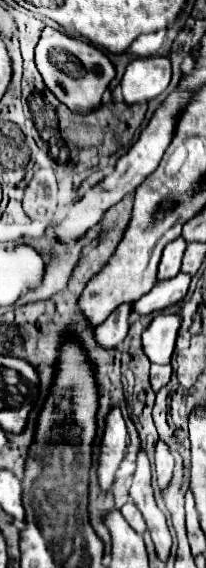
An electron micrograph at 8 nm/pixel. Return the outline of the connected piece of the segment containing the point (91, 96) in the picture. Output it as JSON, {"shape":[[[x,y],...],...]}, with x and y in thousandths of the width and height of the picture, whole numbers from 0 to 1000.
{"shape":[[[233,51],[204,55],[204,65],[175,79],[175,118],[223,146],[223,153],[359,199],[437,199],[495,181],[495,167],[524,146],[553,139],[563,125],[534,104],[437,76],[350,69],[311,58],[282,58],[233,83]]]}

